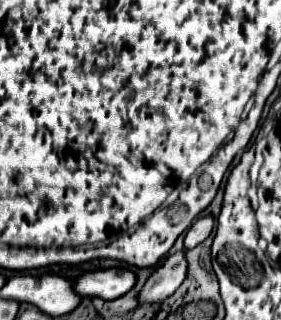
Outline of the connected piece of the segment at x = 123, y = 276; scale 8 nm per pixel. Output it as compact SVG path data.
M114 267L94 273L84 273L76 279L76 291L88 297L102 297L102 299L118 299L126 295L136 285L136 275L130 269Z

